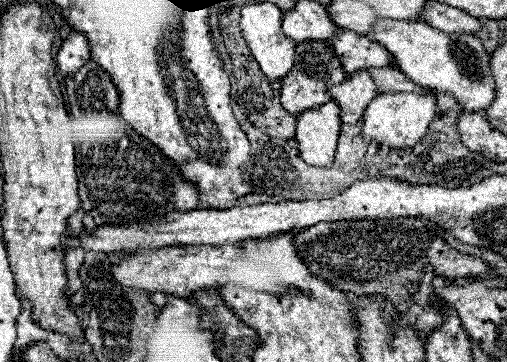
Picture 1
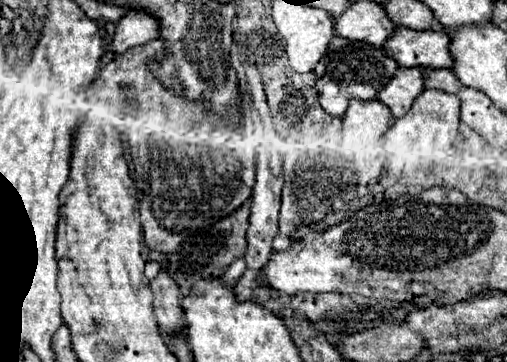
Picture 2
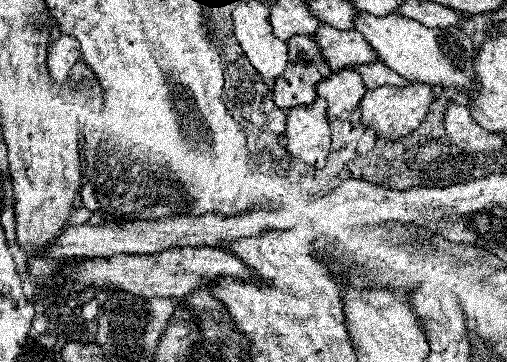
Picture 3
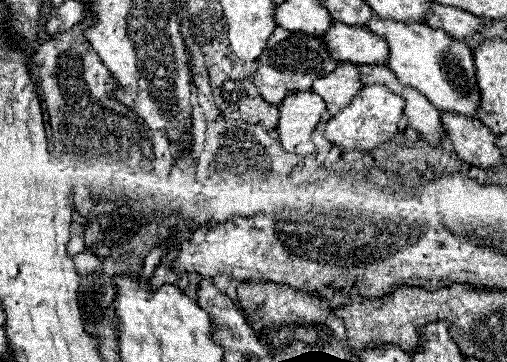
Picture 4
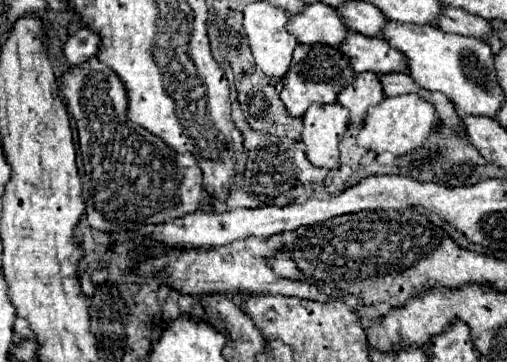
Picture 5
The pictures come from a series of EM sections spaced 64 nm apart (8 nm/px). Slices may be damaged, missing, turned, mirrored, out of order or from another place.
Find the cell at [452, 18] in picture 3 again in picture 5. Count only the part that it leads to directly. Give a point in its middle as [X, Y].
[455, 21]

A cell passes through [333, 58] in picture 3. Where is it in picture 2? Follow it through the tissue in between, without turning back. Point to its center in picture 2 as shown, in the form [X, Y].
[433, 49]

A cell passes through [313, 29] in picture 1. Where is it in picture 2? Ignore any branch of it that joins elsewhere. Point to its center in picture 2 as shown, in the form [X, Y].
[366, 22]

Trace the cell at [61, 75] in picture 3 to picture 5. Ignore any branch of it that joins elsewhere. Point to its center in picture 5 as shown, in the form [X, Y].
[83, 45]

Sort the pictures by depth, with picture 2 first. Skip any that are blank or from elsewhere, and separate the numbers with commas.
2, 4, 5, 1, 3

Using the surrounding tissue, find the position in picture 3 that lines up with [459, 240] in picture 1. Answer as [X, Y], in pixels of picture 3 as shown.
[452, 239]

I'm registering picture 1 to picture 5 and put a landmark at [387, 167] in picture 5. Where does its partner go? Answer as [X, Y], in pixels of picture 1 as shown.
[387, 167]

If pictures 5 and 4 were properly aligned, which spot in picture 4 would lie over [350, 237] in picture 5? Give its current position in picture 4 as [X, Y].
[334, 222]

